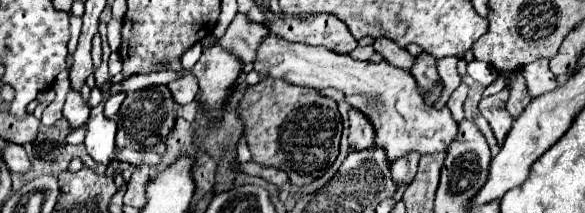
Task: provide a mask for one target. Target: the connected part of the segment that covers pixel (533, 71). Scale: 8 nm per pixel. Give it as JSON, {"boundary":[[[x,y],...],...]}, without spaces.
{"boundary":[[[538,59],[534,63],[528,63],[528,67],[522,69],[522,75],[526,79],[526,87],[528,87],[530,97],[540,97],[558,85],[554,73],[548,69],[546,59]]]}

